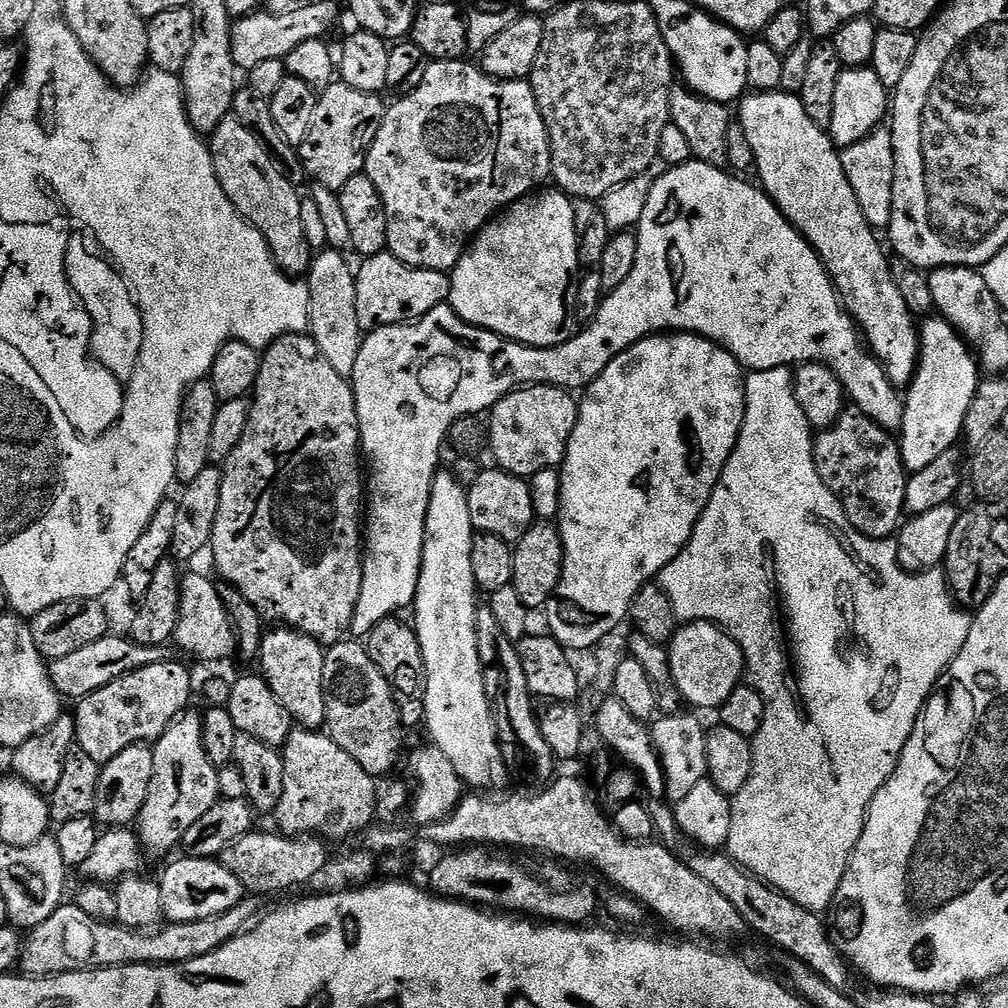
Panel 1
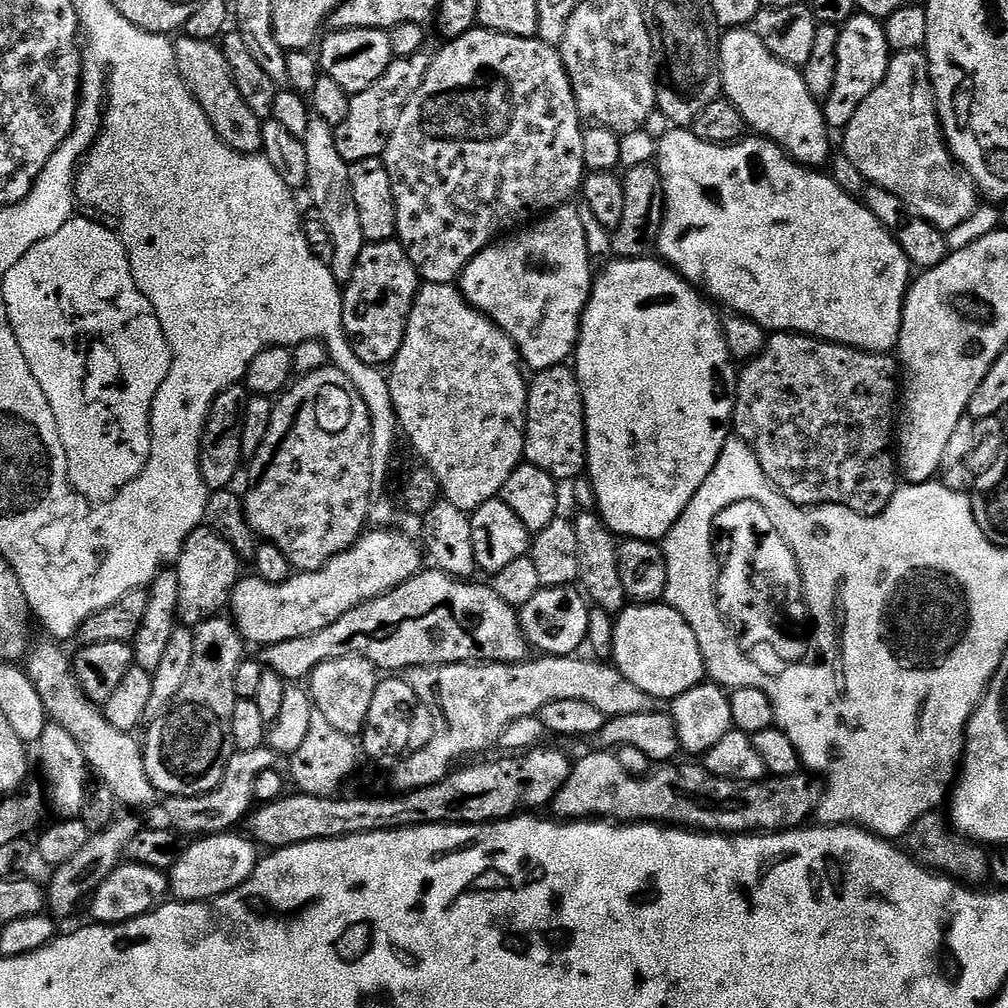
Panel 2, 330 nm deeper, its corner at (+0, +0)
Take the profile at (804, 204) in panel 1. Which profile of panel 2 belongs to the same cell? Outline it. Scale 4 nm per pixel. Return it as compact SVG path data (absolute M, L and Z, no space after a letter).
M744 26L725 31L721 35L720 69L724 75L723 95L731 104L738 106L742 118L753 133L775 140L797 163L809 168L819 169L829 163L834 152L832 140L828 137L830 129L828 123L824 121L821 105L812 97L810 90L806 90L806 82L801 69L792 68L778 59L766 48L755 30L749 30Z

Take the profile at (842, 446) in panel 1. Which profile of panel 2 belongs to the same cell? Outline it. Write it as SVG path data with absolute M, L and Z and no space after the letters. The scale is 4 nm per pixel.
M773 332L766 346L739 369L736 382L736 408L732 412L734 432L739 439L751 444L768 481L792 504L801 508L819 508L821 504L841 504L863 516L877 516L884 512L894 498L898 487L898 460L894 455L894 425L898 420L898 397L902 392L902 369L895 355L887 352L866 352L848 344L833 344L830 340L818 340L803 332Z

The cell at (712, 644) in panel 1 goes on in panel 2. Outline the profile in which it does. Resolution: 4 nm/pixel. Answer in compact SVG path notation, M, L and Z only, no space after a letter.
M633 603L615 617L615 622L615 667L630 678L638 690L653 698L661 696L665 702L671 702L705 679L704 655L698 638L683 614L671 604Z

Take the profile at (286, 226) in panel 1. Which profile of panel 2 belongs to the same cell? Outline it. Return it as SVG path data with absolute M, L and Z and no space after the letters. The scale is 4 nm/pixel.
M187 34L181 35L175 41L176 65L184 85L190 90L190 94L202 106L202 110L208 116L212 129L218 134L226 146L230 146L235 152L256 154L263 149L262 130L264 125L246 106L242 94L238 94L238 86L234 82L234 74L230 70L230 62L226 62L226 54L219 43L210 40L199 40Z

